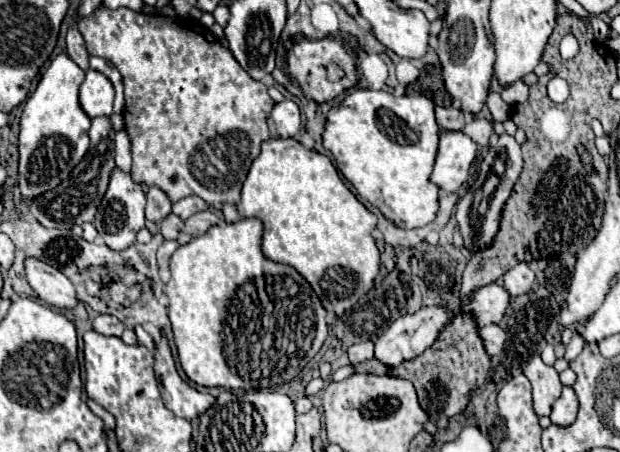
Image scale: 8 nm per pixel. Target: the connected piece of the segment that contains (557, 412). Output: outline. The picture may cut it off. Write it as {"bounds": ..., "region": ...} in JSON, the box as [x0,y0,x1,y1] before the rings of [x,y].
{"bounds":[549,387,579,423],"region":[[[563,387],[559,399],[551,407],[549,419],[553,423],[573,423],[575,421],[577,405],[579,405],[579,401],[575,399],[575,391],[571,387]]]}

